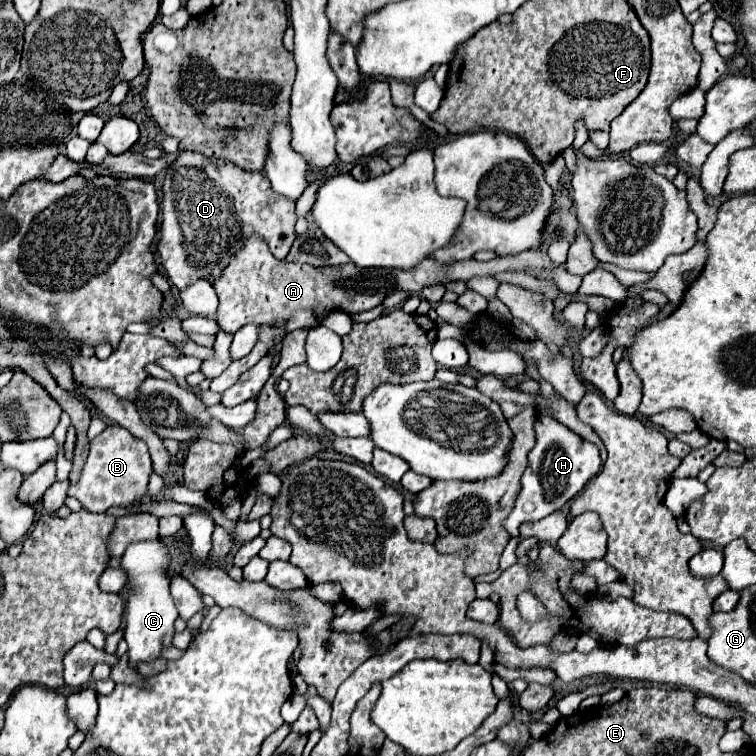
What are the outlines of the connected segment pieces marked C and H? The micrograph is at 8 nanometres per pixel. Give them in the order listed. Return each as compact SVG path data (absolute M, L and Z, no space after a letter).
M144 540L132 542L122 554L120 568L128 576L128 596L124 606L124 640L128 642L130 662L152 662L160 656L162 648L172 646L174 620L178 618L178 610L170 596L170 578L168 578L170 554L168 546L162 540Z
M538 414L536 418L536 446L528 454L528 468L522 474L522 488L516 498L516 504L508 518L504 518L502 526L510 536L520 534L520 526L524 522L542 520L548 514L560 510L576 492L584 488L584 484L600 472L600 452L592 442L582 440L576 432L560 424L552 416Z

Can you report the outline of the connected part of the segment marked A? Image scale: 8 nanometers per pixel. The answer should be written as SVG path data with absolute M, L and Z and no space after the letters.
M252 234L244 242L244 246L230 258L226 268L222 270L220 278L214 282L216 294L220 298L218 304L218 324L222 330L234 334L246 324L272 324L282 326L288 332L300 330L300 328L314 328L322 322L322 318L332 310L344 310L344 312L362 312L370 310L382 300L392 294L394 290L404 292L420 292L426 286L438 284L440 280L468 280L474 276L492 276L506 270L520 270L524 268L548 268L554 264L550 262L546 252L540 250L528 250L520 252L516 256L496 256L490 262L478 262L478 260L462 260L454 262L448 268L438 266L436 262L420 262L416 270L380 270L380 268L358 268L356 264L348 262L342 266L326 266L326 268L314 268L310 264L290 264L286 260L276 260L272 252L268 250L266 242Z

